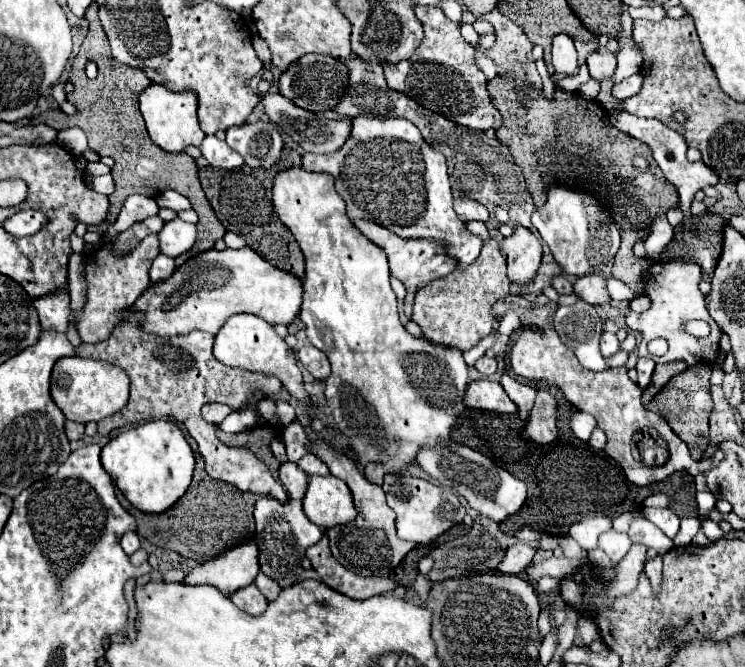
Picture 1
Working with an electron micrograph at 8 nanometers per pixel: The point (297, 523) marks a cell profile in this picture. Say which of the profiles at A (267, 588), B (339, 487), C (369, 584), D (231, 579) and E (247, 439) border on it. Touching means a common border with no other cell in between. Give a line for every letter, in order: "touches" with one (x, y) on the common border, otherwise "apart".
A: touches (272, 578)
B: touches (305, 512)
C: touches (314, 544)
D: touches (258, 551)
E: touches (277, 473)

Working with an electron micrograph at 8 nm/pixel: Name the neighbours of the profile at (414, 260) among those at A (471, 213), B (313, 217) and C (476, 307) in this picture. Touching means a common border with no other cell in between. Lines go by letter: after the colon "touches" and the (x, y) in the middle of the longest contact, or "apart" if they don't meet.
A: apart
B: touches (374, 243)
C: touches (423, 285)

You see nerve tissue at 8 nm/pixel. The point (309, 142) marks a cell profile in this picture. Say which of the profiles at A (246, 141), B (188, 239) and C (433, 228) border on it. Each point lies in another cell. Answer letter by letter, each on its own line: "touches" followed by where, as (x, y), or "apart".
A: touches (274, 124)
B: apart
C: touches (339, 148)

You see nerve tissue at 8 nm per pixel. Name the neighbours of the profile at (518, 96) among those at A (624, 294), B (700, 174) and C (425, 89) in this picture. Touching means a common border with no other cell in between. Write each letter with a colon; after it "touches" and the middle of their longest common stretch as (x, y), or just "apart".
A: touches (623, 283)
B: touches (649, 149)
C: touches (491, 99)

